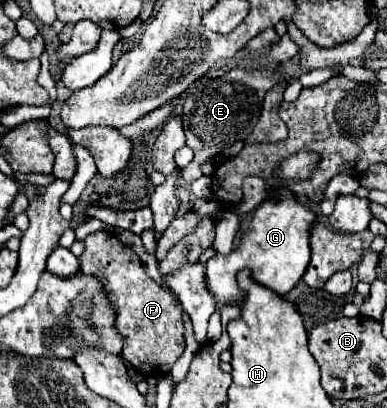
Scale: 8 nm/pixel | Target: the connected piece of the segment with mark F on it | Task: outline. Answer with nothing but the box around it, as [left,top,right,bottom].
[79,231,185,379]

